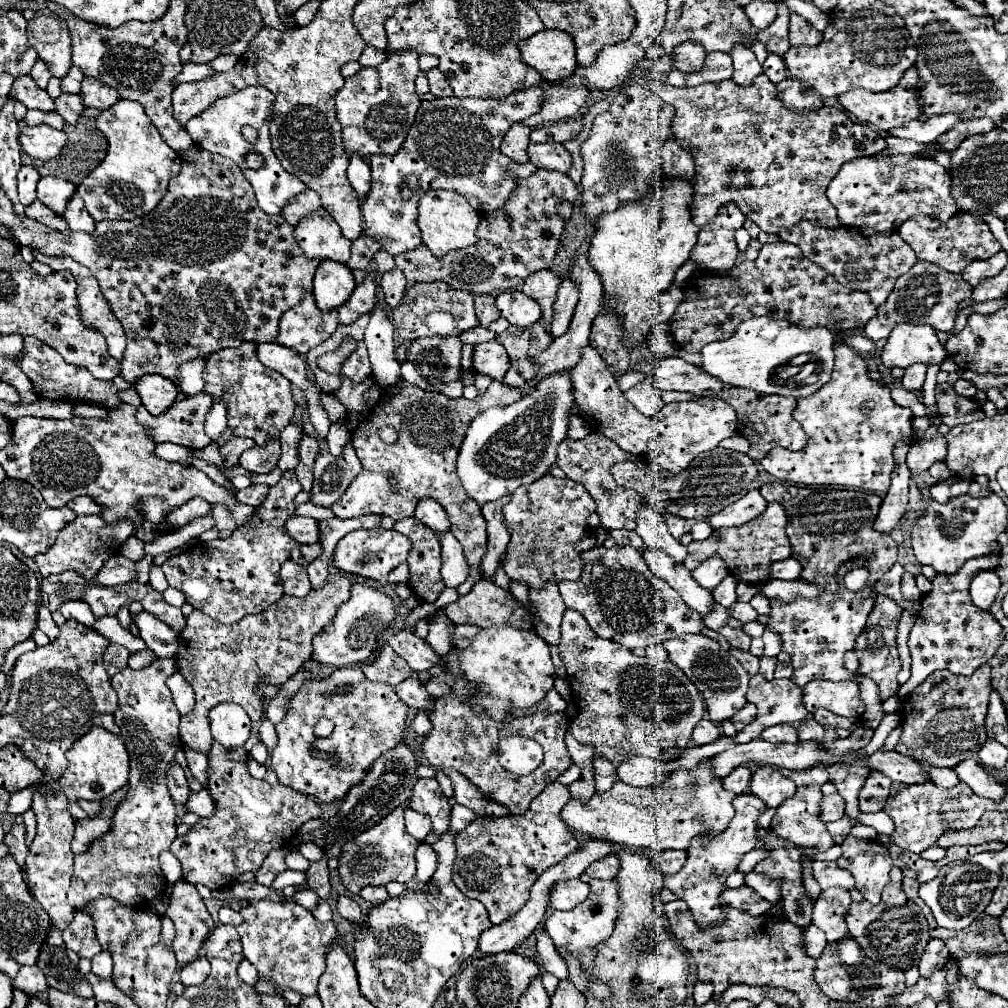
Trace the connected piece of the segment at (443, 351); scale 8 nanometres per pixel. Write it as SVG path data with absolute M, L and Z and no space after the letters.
M458 337L416 339L408 349L402 379L424 391L440 391L446 383L460 379L462 341Z

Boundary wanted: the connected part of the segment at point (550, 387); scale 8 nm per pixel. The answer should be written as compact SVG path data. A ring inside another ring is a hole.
M570 369L552 373L544 377L528 395L520 397L516 403L506 405L506 407L490 407L488 411L482 411L468 427L466 437L460 447L458 455L458 477L466 489L466 493L478 503L490 503L498 501L502 497L512 495L520 485L530 485L538 481L540 477L550 473L550 467L556 465L556 449L558 445L566 439L568 433L568 419L572 417L572 407L576 405L574 401L574 383Z

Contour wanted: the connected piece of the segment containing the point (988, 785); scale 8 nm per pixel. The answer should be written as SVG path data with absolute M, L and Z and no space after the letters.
M966 759L964 763L958 763L954 767L954 773L960 777L960 781L968 783L974 789L974 793L978 793L982 797L1000 799L1006 793L1006 785L1000 779L996 779L994 775L986 773L974 759Z

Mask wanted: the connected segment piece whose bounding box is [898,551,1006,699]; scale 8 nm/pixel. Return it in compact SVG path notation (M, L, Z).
M994 551L992 555L968 561L964 567L960 567L960 571L956 571L956 575L938 575L932 581L932 591L922 599L922 611L916 617L908 637L908 647L912 653L912 677L898 691L902 699L936 669L948 669L954 675L972 675L980 665L994 657L1006 637L1004 629L988 611L982 611L972 603L968 587L974 573L982 569L996 569L996 565L998 553Z

